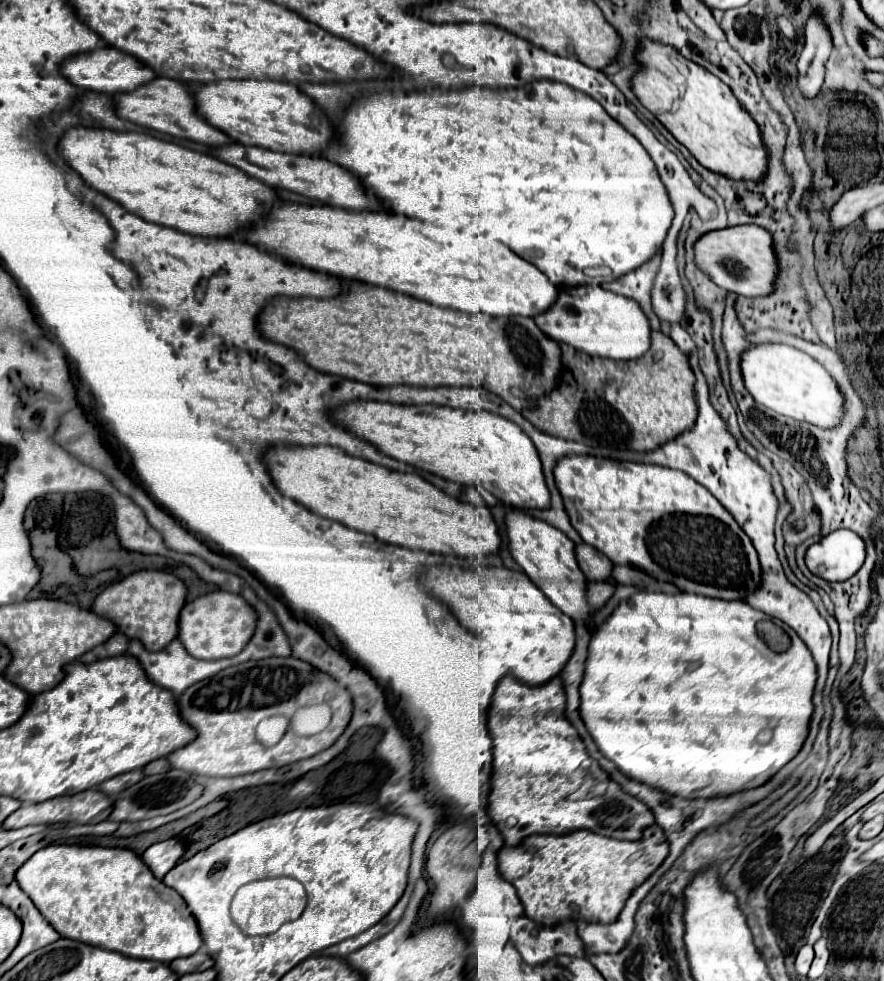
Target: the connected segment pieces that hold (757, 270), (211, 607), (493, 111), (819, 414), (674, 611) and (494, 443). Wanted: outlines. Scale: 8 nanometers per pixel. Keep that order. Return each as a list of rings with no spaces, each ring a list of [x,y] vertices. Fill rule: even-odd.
[[[754,224],[724,228],[708,232],[696,242],[696,264],[704,270],[720,288],[738,296],[766,296],[776,290],[778,280],[778,256],[774,250],[772,234]]]
[[[216,590],[196,600],[188,602],[180,614],[180,634],[178,638],[186,650],[200,660],[218,660],[236,656],[254,636],[256,630],[256,610],[240,596],[224,590]]]
[[[538,80],[532,84],[526,84],[522,88],[510,88],[510,90],[490,90],[472,86],[466,90],[432,90],[432,92],[412,92],[412,94],[370,94],[360,96],[354,100],[352,106],[346,108],[342,114],[342,138],[340,142],[334,142],[326,158],[332,158],[332,162],[338,162],[340,166],[350,168],[350,172],[358,174],[362,184],[368,188],[374,198],[380,198],[384,206],[388,206],[396,214],[404,214],[408,218],[418,218],[432,224],[442,224],[456,230],[466,230],[472,234],[488,234],[496,240],[504,242],[512,252],[516,252],[526,262],[538,266],[556,286],[580,286],[590,284],[592,278],[584,274],[584,268],[598,268],[606,266],[612,270],[612,278],[620,278],[648,260],[652,260],[658,252],[662,252],[662,244],[666,240],[666,234],[672,226],[674,208],[668,198],[668,190],[664,182],[660,180],[656,172],[656,164],[644,150],[644,146],[626,130],[622,128],[614,118],[608,116],[608,112],[590,96],[572,90],[566,84],[550,82],[550,80]]]
[[[760,344],[742,354],[742,376],[752,398],[766,408],[818,428],[836,428],[844,416],[844,394],[830,372],[812,356],[784,344]]]
[[[640,590],[632,598],[620,602],[620,606],[612,612],[612,616],[592,634],[584,680],[580,684],[580,696],[582,696],[580,716],[584,720],[586,730],[594,738],[598,750],[606,758],[610,758],[628,778],[634,778],[642,784],[648,784],[652,788],[658,788],[666,794],[674,794],[680,798],[720,798],[720,796],[730,796],[766,784],[782,766],[786,766],[800,752],[806,740],[810,718],[814,714],[812,692],[816,682],[816,666],[814,666],[814,658],[810,658],[810,650],[792,630],[788,632],[792,638],[788,650],[784,652],[770,650],[756,632],[756,622],[764,618],[768,616],[746,602],[722,602],[716,598],[706,598],[706,596],[686,594],[686,592],[672,596],[662,592]],[[762,732],[768,732],[768,740],[764,738],[760,740]]]
[[[350,402],[346,406],[342,406],[342,410],[336,407],[332,412],[332,419],[340,426],[344,426],[346,430],[350,430],[352,434],[356,434],[358,438],[374,444],[378,450],[382,450],[386,456],[390,458],[396,458],[400,462],[406,462],[410,466],[416,466],[420,470],[426,470],[426,472],[432,472],[444,480],[452,480],[456,484],[460,484],[465,487],[470,486],[482,486],[492,496],[496,496],[500,502],[504,502],[506,506],[514,506],[518,510],[546,510],[550,508],[550,492],[548,492],[548,486],[546,486],[546,478],[544,478],[544,472],[542,472],[542,460],[538,456],[538,450],[534,448],[534,444],[530,442],[528,434],[522,432],[522,428],[498,414],[490,414],[490,412],[484,412],[484,410],[454,410],[454,408],[444,408],[444,406],[398,406],[398,404],[390,404],[390,402]]]

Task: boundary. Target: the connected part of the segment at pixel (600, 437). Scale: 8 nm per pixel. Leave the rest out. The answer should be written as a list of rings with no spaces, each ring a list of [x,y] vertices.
[[[652,332],[652,348],[642,358],[630,362],[586,356],[584,352],[574,350],[568,344],[560,344],[560,348],[562,348],[562,366],[564,366],[560,388],[546,394],[544,398],[538,398],[536,402],[538,406],[534,406],[534,410],[522,412],[538,430],[556,438],[582,442],[594,448],[602,446],[602,448],[650,452],[694,426],[698,418],[698,406],[694,394],[696,376],[688,364],[688,358],[662,332]]]

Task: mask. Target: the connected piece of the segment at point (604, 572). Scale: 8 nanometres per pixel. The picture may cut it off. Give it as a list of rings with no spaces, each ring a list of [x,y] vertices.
[[[578,544],[576,546],[576,558],[578,558],[582,572],[590,578],[590,582],[610,580],[610,570],[614,568],[614,564],[610,562],[610,558],[606,558],[596,548],[592,548],[588,544]]]

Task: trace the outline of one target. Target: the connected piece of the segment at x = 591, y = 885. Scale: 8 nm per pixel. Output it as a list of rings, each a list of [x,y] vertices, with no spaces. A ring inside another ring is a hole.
[[[654,824],[644,830],[644,838],[638,842],[622,842],[590,830],[576,830],[564,836],[528,836],[522,842],[522,850],[538,854],[538,862],[530,866],[530,874],[514,882],[516,894],[524,900],[524,914],[528,918],[554,924],[564,918],[610,924],[618,918],[632,890],[636,890],[666,858],[668,842],[662,828]]]

